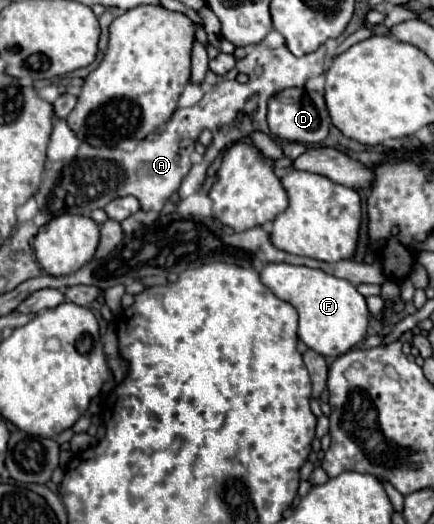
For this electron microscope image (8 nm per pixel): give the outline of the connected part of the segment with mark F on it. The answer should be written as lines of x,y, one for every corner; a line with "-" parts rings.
267,264
261,270
261,282
281,300
289,302
299,314
297,336
307,344
307,348
323,356
341,356
353,346
357,346
369,324
369,310
365,296
357,288
341,278
325,274
323,270
313,270
307,266
293,264

